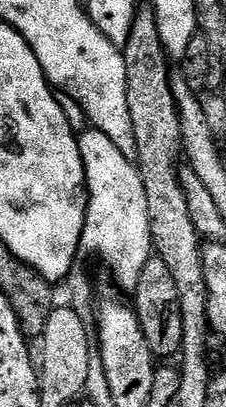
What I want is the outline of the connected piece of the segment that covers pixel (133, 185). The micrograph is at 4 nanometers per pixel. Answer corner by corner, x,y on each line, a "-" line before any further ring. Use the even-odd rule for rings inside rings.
87,128
84,134
78,135
79,151
81,152
81,160
83,167
87,173
87,219
85,220
85,228
83,229
83,246
91,254
96,254
105,265
111,269
111,274
115,277
115,282
121,289
127,292
134,292
137,288
137,280
141,276
141,268
145,268
145,264
153,256
153,247
151,245
151,233
149,232
149,207
145,204
145,184
141,184
141,176
139,175
139,167
132,159
125,156
125,152
121,152
121,148
117,148
117,144
113,144
113,140
109,140
109,136
105,136
105,132
94,128

